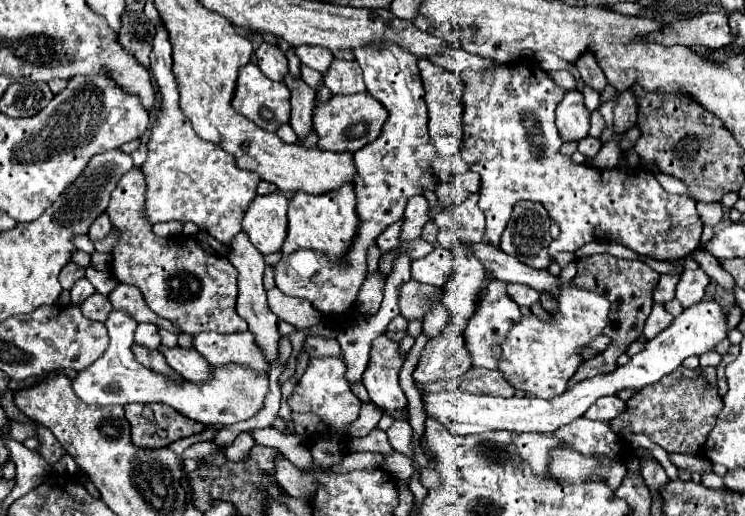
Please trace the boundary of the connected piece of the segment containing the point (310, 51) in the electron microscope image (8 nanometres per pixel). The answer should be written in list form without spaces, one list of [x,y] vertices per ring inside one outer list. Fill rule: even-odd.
[[[301,45],[295,49],[295,55],[301,59],[303,65],[319,71],[321,75],[327,73],[329,65],[333,63],[333,53],[329,49],[321,49],[321,47],[311,47],[311,45]]]

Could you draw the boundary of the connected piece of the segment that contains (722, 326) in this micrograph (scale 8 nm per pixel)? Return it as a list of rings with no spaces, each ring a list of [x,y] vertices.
[[[705,299],[683,309],[683,313],[675,317],[675,321],[665,331],[661,331],[655,339],[647,341],[647,347],[641,353],[633,355],[627,365],[619,365],[611,373],[601,373],[597,377],[577,381],[573,387],[565,389],[559,397],[553,397],[553,399],[509,397],[505,399],[505,397],[493,397],[493,395],[469,395],[469,393],[441,391],[441,393],[423,395],[423,403],[425,403],[427,417],[441,421],[455,435],[483,433],[483,431],[493,431],[493,429],[547,433],[575,421],[577,417],[583,417],[583,413],[599,397],[617,395],[623,389],[643,389],[645,385],[659,381],[663,375],[673,373],[687,357],[713,351],[717,343],[727,339],[727,335],[729,335],[727,315],[723,313],[721,303],[717,299]]]

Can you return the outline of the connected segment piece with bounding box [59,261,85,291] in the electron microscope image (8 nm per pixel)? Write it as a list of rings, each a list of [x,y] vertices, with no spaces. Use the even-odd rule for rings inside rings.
[[[69,261],[63,269],[61,269],[61,273],[59,273],[59,283],[61,283],[61,287],[63,289],[71,289],[71,285],[79,279],[79,277],[83,277],[85,275],[85,269],[83,267],[79,267],[79,265],[75,265],[73,261]]]

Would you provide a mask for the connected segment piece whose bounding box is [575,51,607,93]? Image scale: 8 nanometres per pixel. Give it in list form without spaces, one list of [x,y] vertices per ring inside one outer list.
[[[589,51],[581,53],[579,59],[575,61],[575,65],[577,65],[579,73],[581,73],[583,83],[601,93],[603,87],[607,85],[607,79],[605,79],[605,73],[603,73],[603,69],[601,69],[601,65],[599,65],[595,53],[593,53],[593,51],[591,51],[591,53],[589,53]]]

